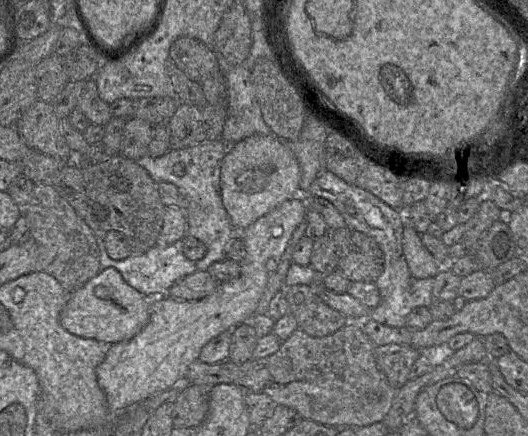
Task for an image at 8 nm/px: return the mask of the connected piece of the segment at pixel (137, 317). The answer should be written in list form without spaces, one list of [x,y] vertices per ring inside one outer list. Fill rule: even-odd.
[[[109,267],[69,292],[60,314],[60,323],[76,336],[111,345],[127,341],[142,331],[149,321],[150,301],[150,298],[131,287],[117,269]]]

